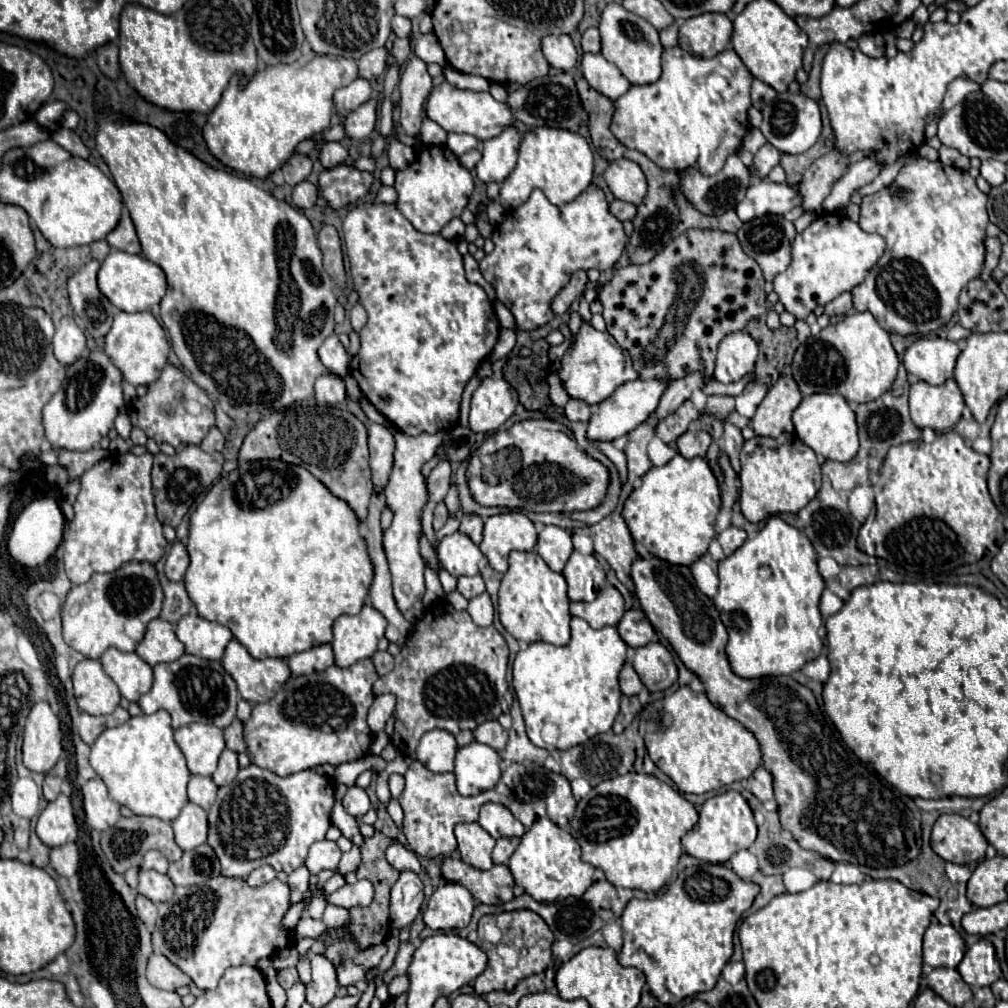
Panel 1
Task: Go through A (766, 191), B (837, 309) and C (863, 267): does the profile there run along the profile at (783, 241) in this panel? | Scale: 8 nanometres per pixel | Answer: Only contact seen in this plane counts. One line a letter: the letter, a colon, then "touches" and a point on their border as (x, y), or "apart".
A: touches (764, 215)
B: apart
C: touches (790, 259)

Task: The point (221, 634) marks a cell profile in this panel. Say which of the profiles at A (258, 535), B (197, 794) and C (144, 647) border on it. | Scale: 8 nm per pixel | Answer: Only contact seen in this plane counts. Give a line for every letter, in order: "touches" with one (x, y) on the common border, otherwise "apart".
A: touches (216, 622)
B: apart
C: touches (178, 639)

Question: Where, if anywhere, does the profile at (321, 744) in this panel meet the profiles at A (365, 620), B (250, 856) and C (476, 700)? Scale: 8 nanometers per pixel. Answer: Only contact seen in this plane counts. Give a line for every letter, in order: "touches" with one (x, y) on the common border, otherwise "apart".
A: touches (351, 664)
B: touches (279, 774)
C: touches (372, 686)

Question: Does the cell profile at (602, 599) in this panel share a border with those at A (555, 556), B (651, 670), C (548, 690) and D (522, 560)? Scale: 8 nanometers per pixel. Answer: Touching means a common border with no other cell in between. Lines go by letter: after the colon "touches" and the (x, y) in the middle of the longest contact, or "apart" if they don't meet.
A: apart
B: apart
C: touches (590, 625)
D: touches (569, 609)

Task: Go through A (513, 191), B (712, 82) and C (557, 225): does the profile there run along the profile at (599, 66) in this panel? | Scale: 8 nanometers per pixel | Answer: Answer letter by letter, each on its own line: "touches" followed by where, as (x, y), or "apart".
A: apart
B: touches (623, 94)
C: apart

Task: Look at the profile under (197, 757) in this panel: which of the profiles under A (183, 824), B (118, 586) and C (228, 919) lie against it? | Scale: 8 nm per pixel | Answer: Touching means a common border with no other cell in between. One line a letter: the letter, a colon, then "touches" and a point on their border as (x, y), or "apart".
A: apart
B: apart
C: apart

